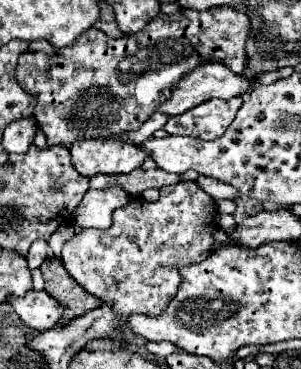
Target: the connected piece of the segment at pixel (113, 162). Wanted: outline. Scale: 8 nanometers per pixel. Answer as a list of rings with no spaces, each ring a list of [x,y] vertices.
[[[79,139],[69,153],[73,167],[87,177],[97,173],[129,173],[149,157],[141,145],[121,139]]]

